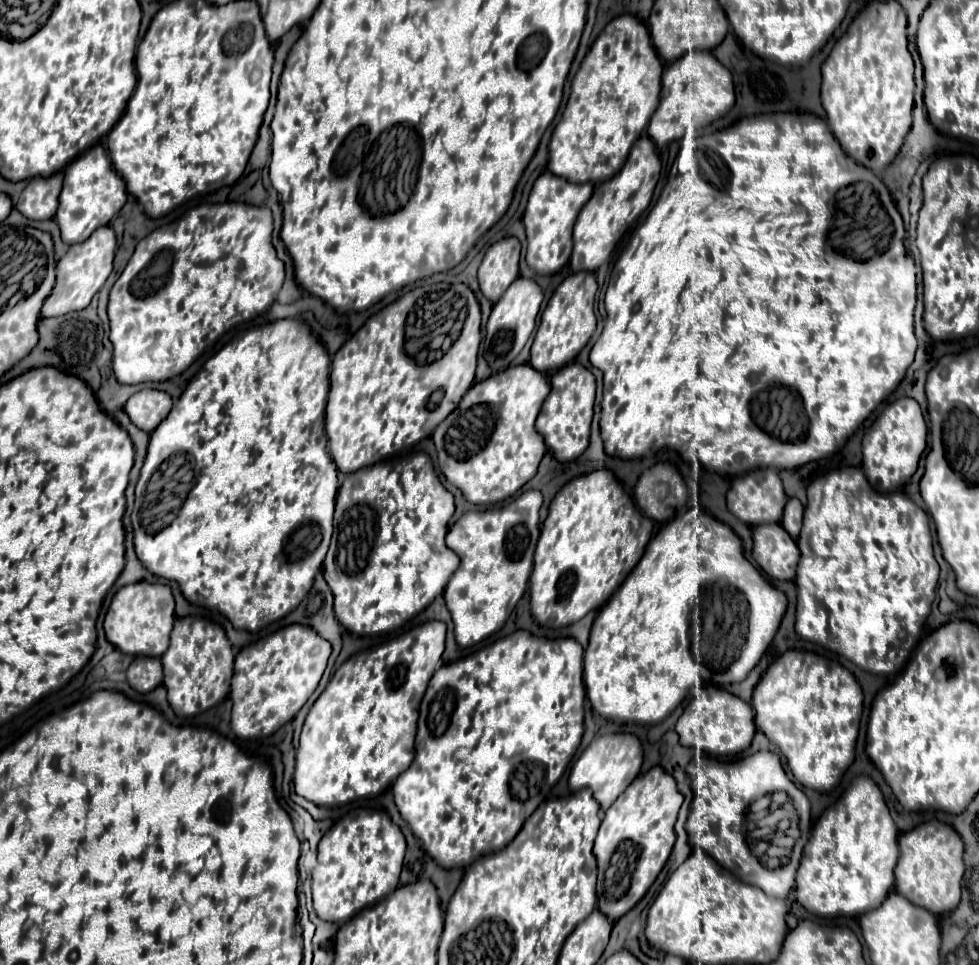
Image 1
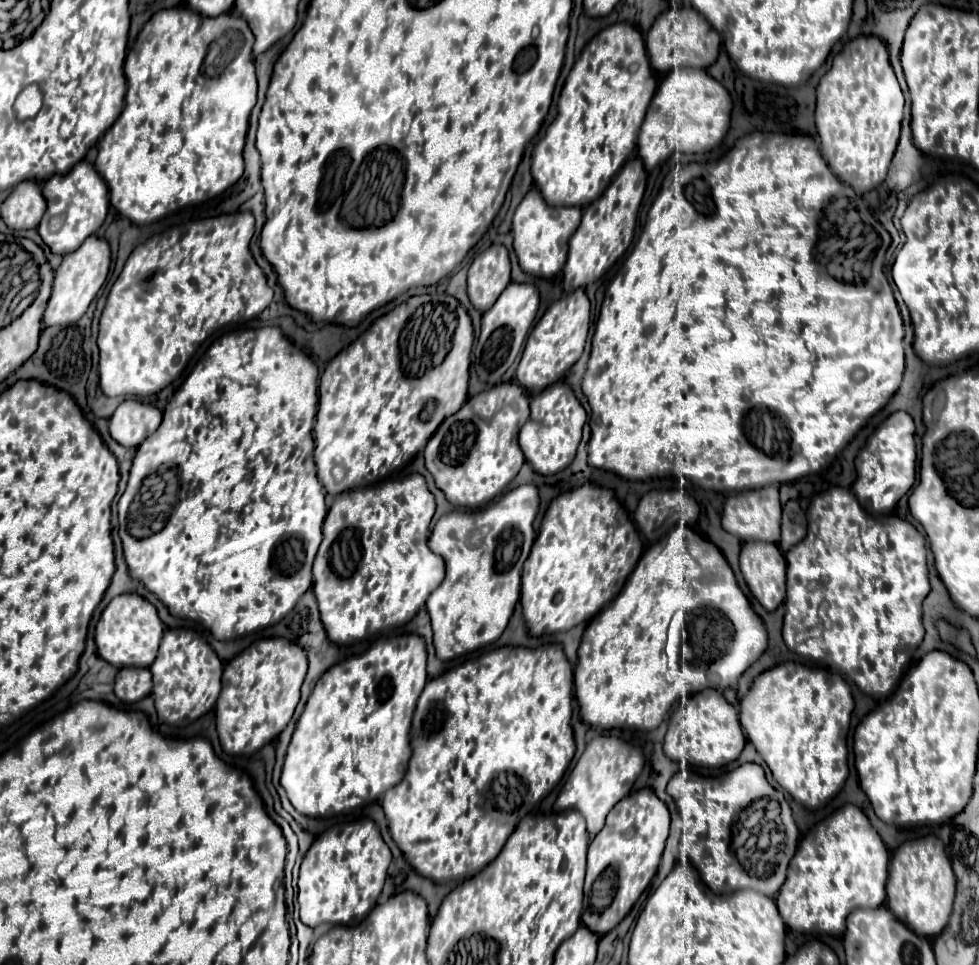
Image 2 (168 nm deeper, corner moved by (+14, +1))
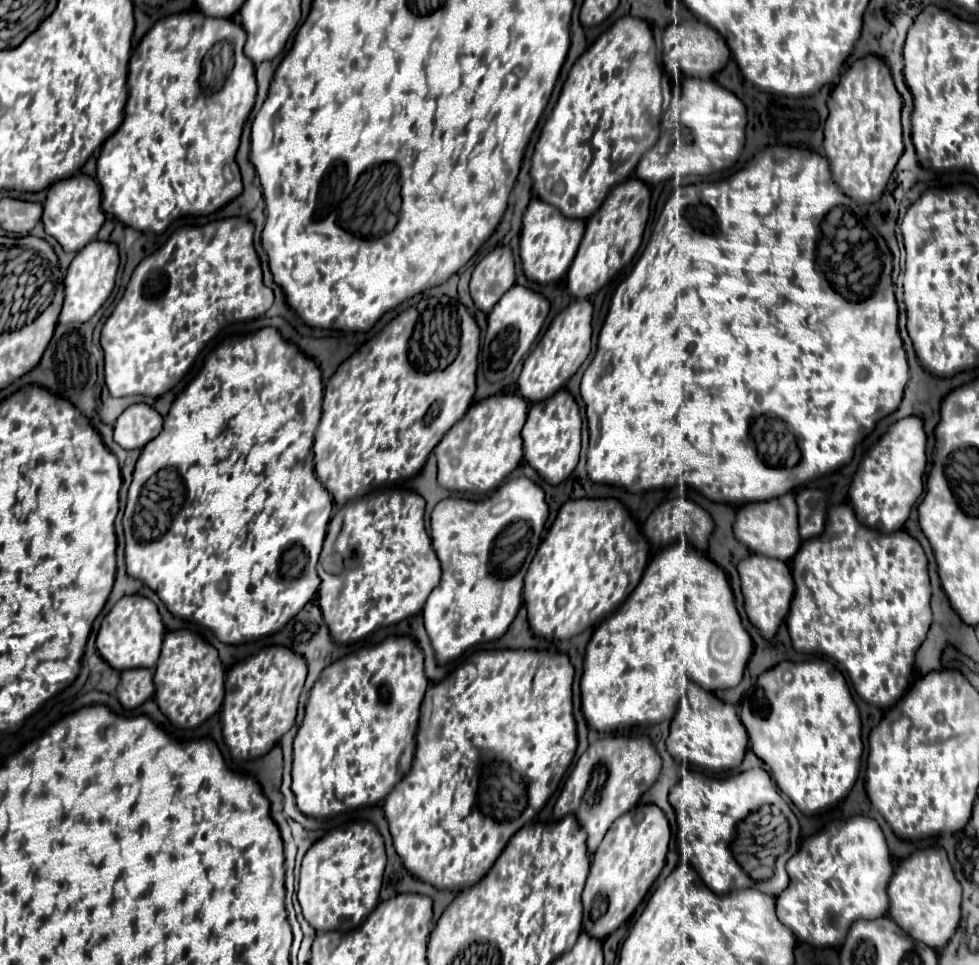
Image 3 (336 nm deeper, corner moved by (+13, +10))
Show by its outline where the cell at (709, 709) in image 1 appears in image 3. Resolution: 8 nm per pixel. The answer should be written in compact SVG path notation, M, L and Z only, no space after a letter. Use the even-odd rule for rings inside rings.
M691 684L687 694L681 698L677 714L671 722L671 732L667 738L667 752L675 760L687 760L707 770L729 770L741 764L747 750L747 730L737 716L733 704L719 700L713 692Z

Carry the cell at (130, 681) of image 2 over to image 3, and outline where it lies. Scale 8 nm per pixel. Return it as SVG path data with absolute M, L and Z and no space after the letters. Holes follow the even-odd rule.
M131 668L121 672L121 682L117 686L117 698L123 708L137 708L155 692L153 670L151 668Z

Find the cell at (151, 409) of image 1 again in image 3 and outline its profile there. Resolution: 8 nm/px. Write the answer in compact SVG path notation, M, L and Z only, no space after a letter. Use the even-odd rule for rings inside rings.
M133 404L115 422L115 442L125 448L143 448L163 428L163 416L149 404Z

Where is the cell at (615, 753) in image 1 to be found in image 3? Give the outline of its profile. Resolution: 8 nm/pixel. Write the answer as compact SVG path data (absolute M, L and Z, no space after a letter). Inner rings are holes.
M647 736L601 738L589 744L577 760L555 802L553 816L559 820L563 814L575 814L587 832L589 852L595 852L611 822L639 802L639 796L657 780L659 770L661 758Z

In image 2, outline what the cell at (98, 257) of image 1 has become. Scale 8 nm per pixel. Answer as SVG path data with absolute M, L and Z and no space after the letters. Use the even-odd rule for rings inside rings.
M96 235L86 239L86 243L82 243L82 247L76 249L74 253L64 255L64 261L58 267L56 277L54 277L52 297L50 297L46 313L44 313L44 325L52 327L52 325L76 323L88 311L90 303L94 301L100 287L104 285L108 271L110 271L110 261L112 261L110 259L110 247L108 247L106 239L100 239Z

